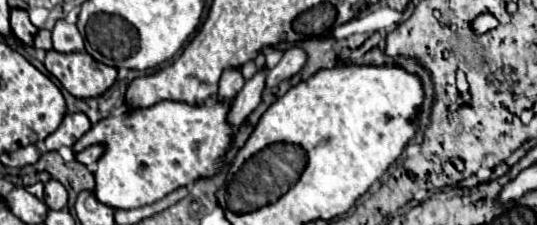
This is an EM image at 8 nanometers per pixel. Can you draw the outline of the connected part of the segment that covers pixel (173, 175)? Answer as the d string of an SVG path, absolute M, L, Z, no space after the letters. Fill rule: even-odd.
M162 100L150 108L112 114L100 120L72 150L79 153L93 144L106 144L106 152L94 172L94 196L110 208L140 208L158 202L172 190L198 178L214 176L224 166L224 156L232 144L226 112L228 106L222 102L208 108Z

